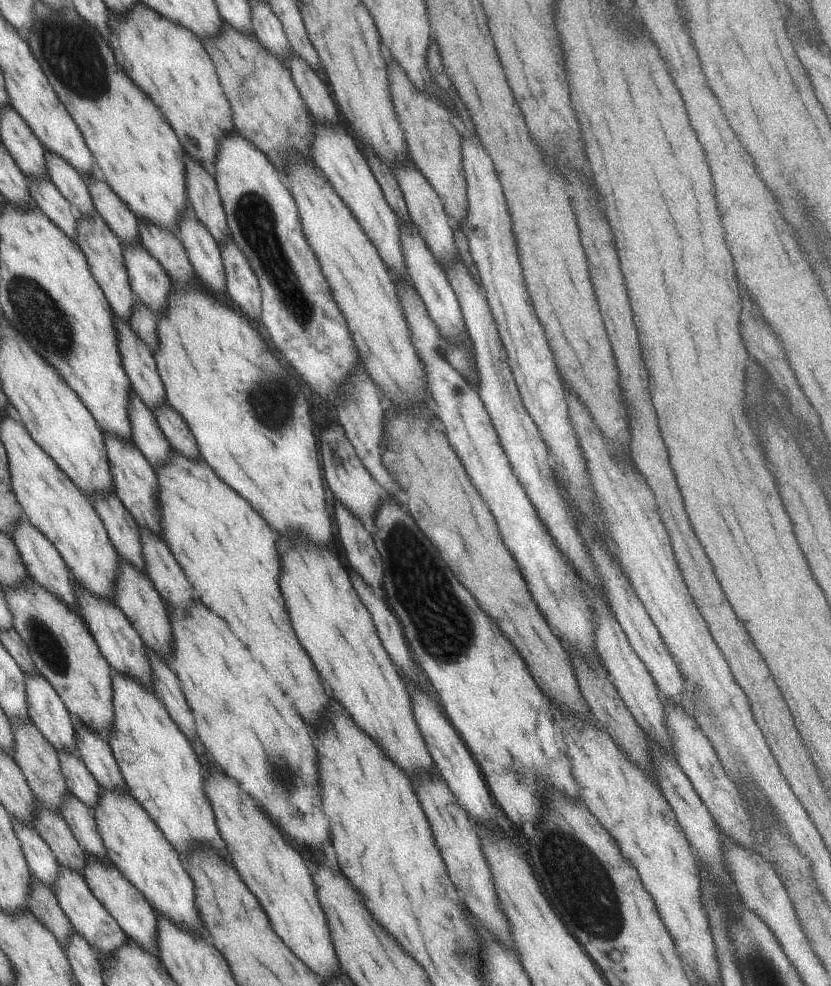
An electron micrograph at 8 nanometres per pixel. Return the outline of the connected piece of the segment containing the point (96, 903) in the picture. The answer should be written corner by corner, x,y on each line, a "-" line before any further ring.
60,865
59,873
51,888
56,893
60,908
69,918
73,930
90,943
100,960
108,957
113,958
117,948
128,941
128,938
114,917
110,916
104,905
94,896
84,880
83,874
70,867

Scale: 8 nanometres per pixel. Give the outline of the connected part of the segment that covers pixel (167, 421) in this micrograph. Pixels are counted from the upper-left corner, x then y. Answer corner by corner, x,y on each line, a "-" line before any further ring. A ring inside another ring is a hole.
164,403
158,406
153,413
155,414
157,425
164,433
172,450
182,456
202,460
202,456
197,449
195,436
192,434
187,422
183,420
178,412
167,403

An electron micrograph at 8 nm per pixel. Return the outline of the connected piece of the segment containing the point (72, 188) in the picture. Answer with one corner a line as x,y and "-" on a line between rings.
45,150
44,158
48,178
74,210
82,215
96,214
84,176
59,154

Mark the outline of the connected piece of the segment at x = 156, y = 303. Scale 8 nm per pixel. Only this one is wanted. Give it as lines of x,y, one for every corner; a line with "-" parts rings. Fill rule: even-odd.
141,243
123,244
123,259
133,293
141,303
144,303
152,312
155,312
158,318
165,311
167,296
173,286
169,273
164,270
161,262
157,261

